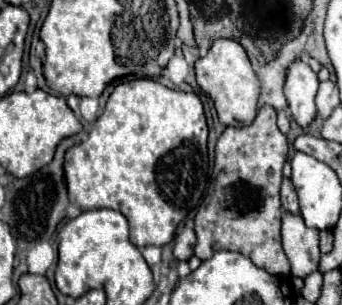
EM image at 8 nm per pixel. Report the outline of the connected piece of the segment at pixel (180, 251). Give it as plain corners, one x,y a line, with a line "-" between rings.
183,228
175,238
175,248
173,248
175,258
177,260
189,260
193,256
193,246
195,246
193,228

